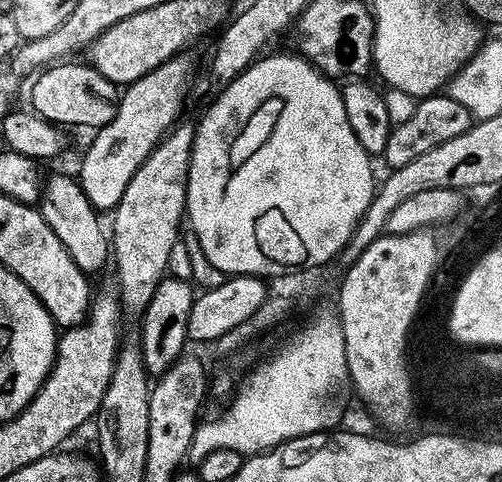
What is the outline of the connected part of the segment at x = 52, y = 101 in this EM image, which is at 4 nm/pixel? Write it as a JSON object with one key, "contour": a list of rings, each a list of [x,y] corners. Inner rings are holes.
{"contour":[[[56,62],[40,71],[31,84],[30,111],[56,126],[76,124],[79,128],[98,130],[104,128],[117,114],[120,85],[113,83],[89,62]]]}

